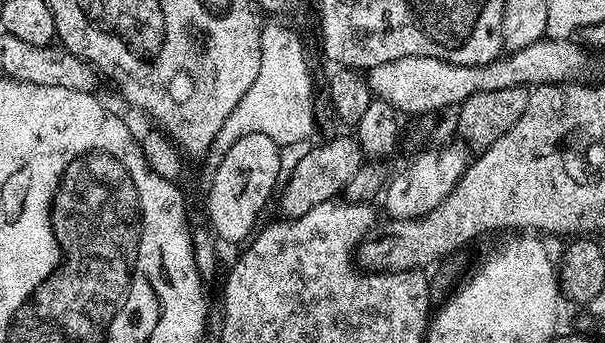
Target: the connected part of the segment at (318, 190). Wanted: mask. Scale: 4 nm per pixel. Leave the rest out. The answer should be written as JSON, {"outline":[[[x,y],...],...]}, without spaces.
{"outline":[[[354,136],[335,137],[324,145],[315,145],[308,153],[299,157],[299,162],[291,169],[291,174],[286,174],[281,185],[279,209],[284,218],[300,217],[305,211],[313,211],[320,203],[336,200],[342,194],[343,188],[357,175],[357,171],[365,164],[365,158],[359,142]]]}

